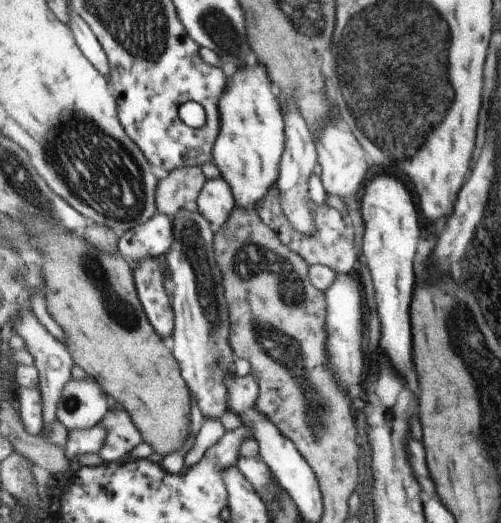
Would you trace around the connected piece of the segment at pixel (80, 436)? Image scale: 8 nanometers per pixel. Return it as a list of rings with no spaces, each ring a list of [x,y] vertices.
[[[96,426],[85,430],[69,430],[65,445],[66,455],[74,463],[81,455],[99,453],[107,434],[101,426]]]

